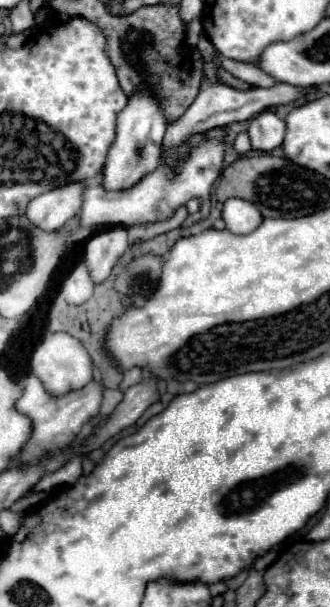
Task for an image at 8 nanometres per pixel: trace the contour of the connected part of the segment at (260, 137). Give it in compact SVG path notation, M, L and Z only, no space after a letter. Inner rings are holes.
M262 111L248 125L248 137L254 151L272 151L284 141L284 121L274 111Z

